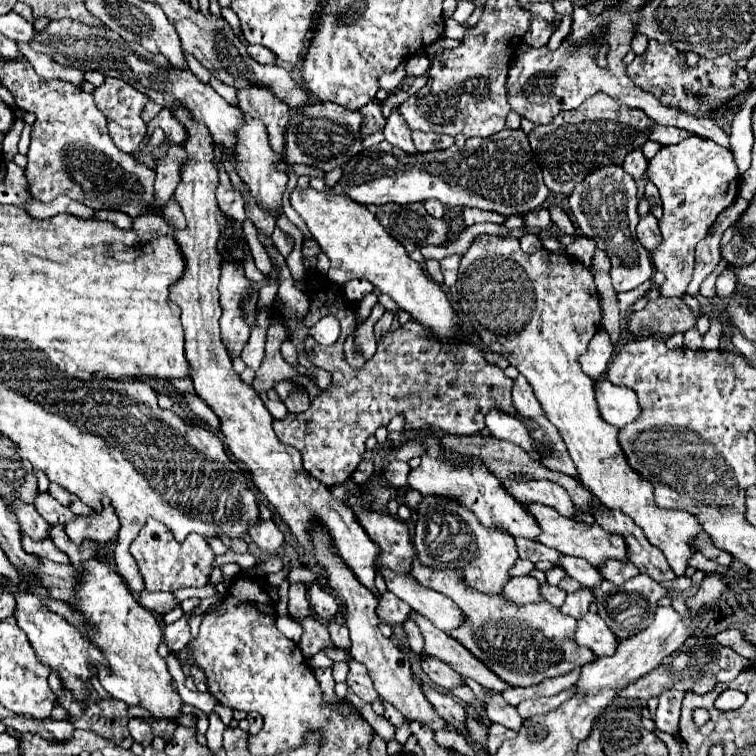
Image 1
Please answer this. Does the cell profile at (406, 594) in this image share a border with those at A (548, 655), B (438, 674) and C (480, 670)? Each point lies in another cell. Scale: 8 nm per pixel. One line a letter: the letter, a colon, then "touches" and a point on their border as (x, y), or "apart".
A: touches (446, 596)
B: apart
C: touches (430, 621)

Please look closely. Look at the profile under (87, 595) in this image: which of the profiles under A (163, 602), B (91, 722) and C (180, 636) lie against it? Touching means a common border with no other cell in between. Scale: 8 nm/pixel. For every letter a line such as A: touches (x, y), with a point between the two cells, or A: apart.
A: touches (146, 607)
B: touches (121, 700)
C: touches (162, 632)

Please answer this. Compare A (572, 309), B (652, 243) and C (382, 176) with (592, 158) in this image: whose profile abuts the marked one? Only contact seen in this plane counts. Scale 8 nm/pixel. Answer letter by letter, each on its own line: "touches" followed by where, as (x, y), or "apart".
A: apart
B: apart
C: touches (538, 162)

